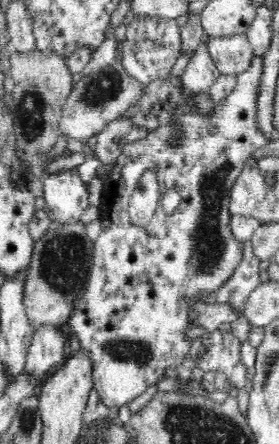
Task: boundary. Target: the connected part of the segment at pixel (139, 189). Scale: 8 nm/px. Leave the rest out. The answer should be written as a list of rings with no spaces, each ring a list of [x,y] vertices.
[[[147,170],[140,178],[127,201],[128,214],[134,225],[145,227],[153,222],[160,207],[160,186],[154,170]]]

